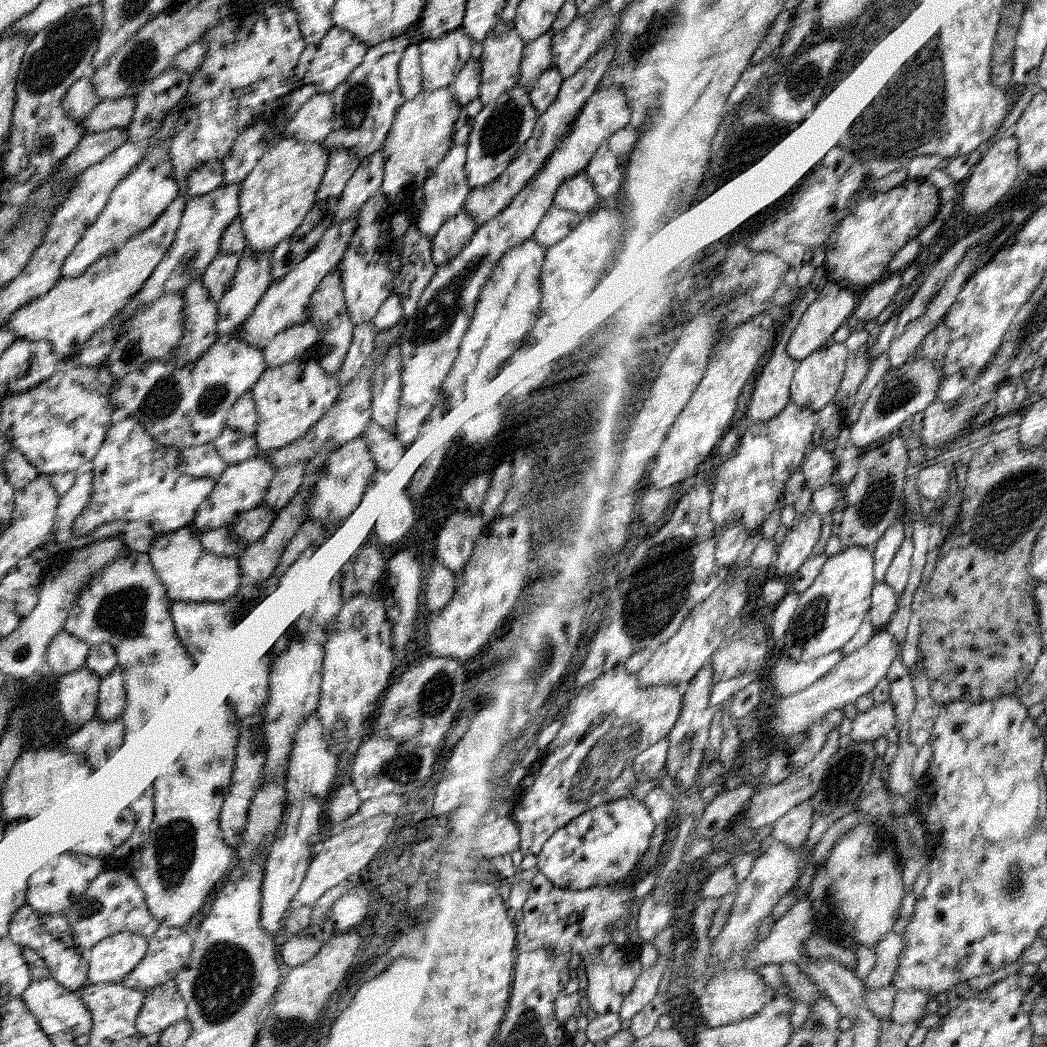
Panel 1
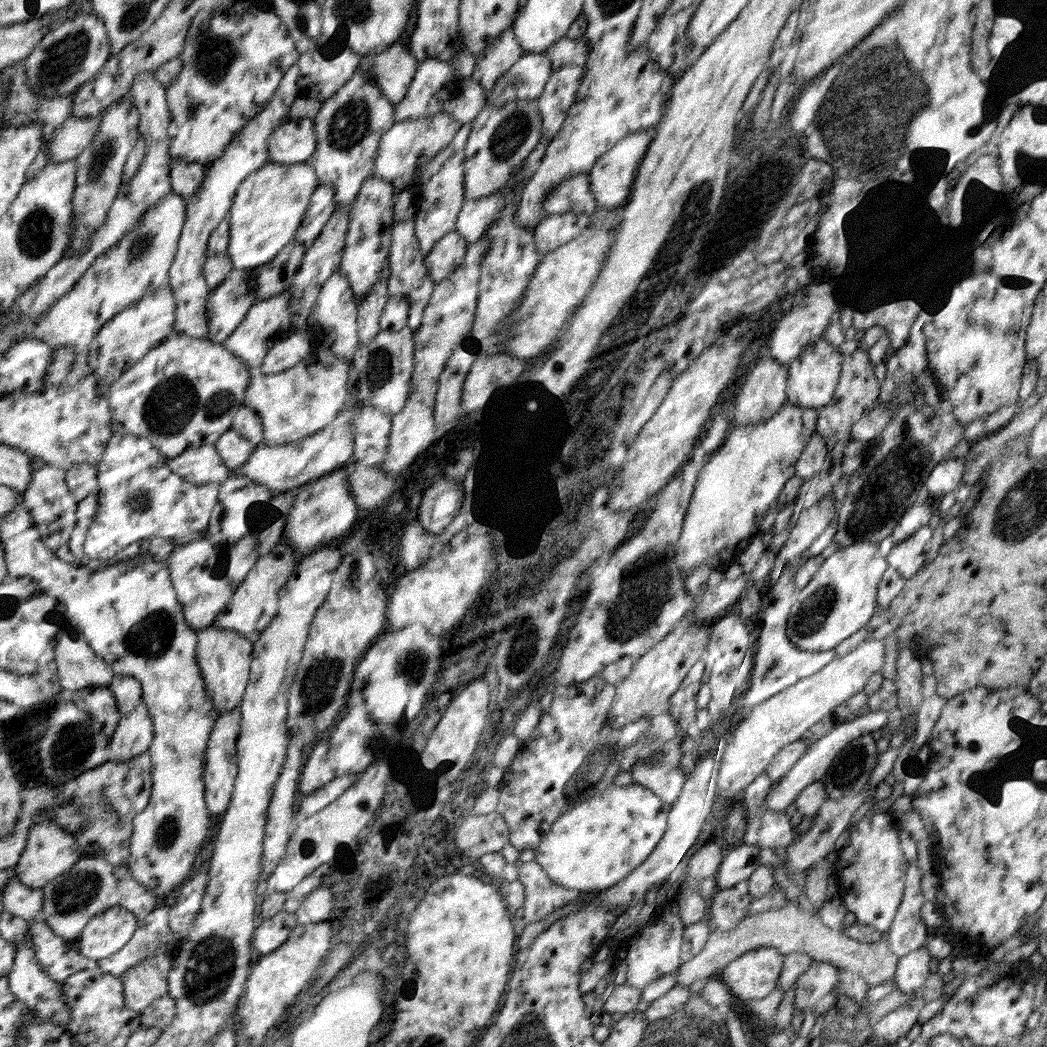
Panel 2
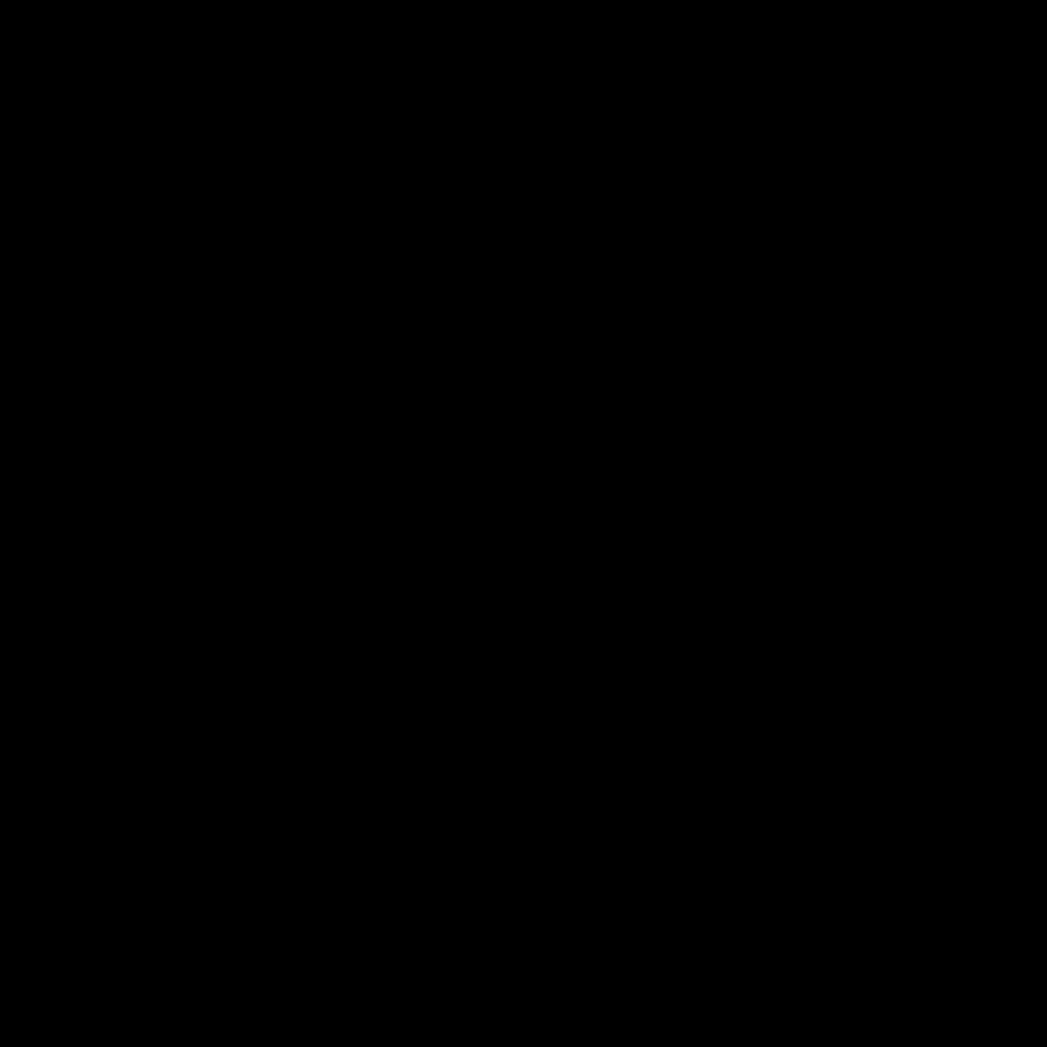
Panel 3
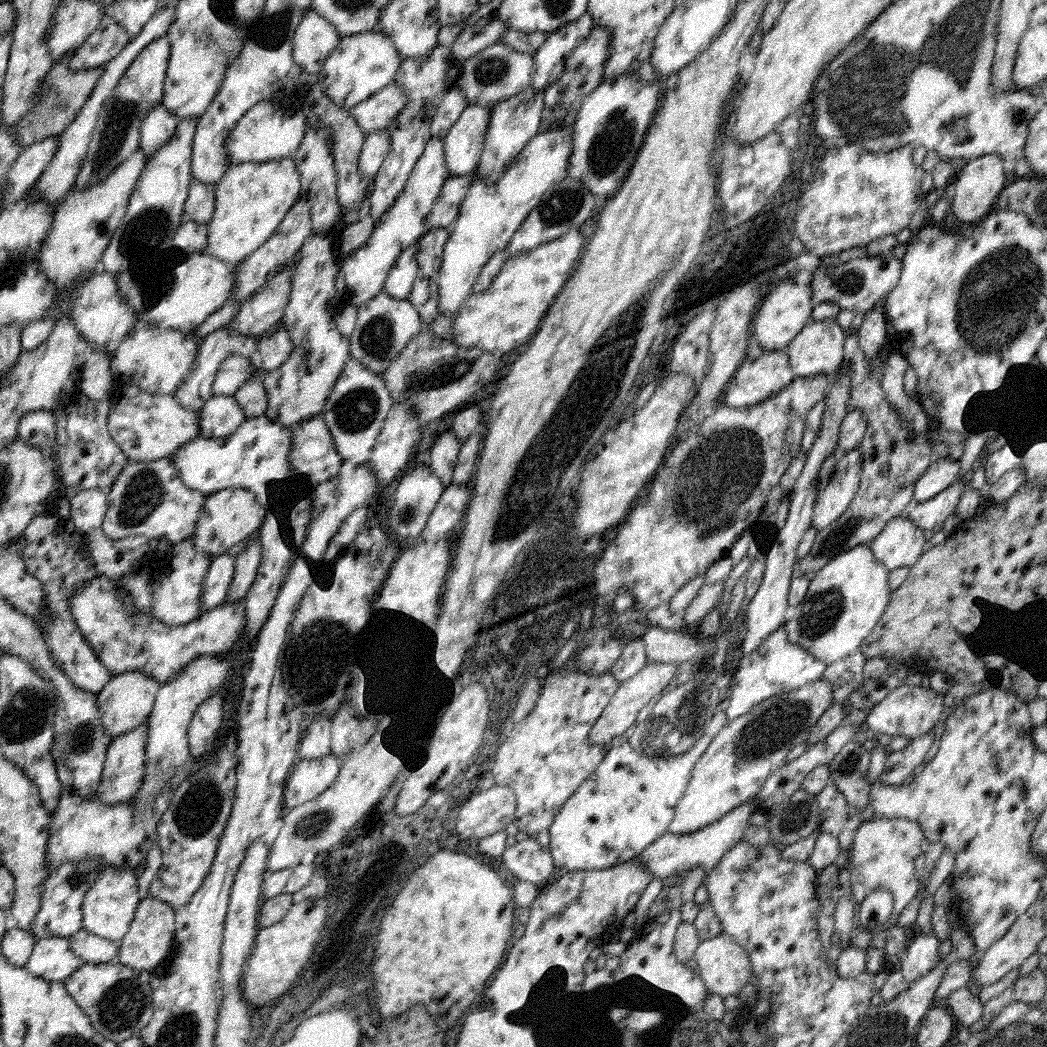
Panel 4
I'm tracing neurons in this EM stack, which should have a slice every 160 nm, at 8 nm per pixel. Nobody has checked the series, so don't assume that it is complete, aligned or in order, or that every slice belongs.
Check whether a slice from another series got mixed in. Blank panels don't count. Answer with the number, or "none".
none

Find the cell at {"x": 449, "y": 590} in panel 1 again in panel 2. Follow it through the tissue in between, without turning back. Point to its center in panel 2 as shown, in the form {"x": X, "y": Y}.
{"x": 415, "y": 547}

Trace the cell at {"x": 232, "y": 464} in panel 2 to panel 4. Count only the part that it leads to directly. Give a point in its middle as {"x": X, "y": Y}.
{"x": 221, "y": 416}

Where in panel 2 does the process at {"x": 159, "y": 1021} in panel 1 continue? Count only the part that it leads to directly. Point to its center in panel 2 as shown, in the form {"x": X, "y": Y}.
{"x": 147, "y": 982}

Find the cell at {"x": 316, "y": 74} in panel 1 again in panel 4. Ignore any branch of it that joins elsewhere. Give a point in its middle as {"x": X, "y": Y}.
{"x": 316, "y": 37}

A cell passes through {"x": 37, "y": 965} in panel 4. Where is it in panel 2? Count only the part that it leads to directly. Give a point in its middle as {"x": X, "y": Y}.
{"x": 61, "y": 957}

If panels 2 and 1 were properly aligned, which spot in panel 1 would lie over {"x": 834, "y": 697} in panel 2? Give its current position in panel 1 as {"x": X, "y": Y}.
{"x": 832, "y": 703}

